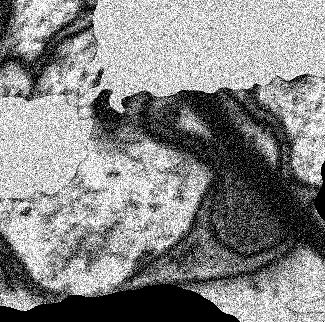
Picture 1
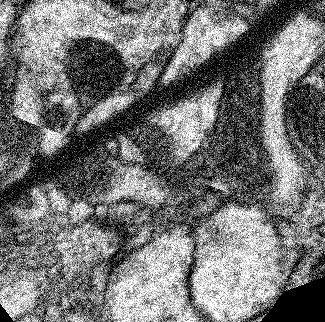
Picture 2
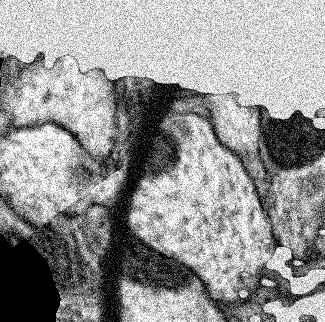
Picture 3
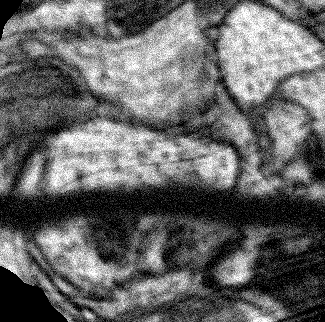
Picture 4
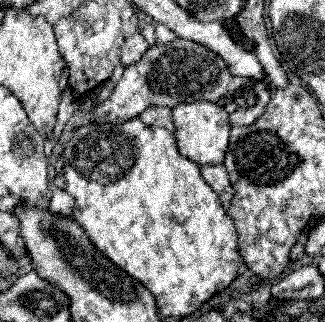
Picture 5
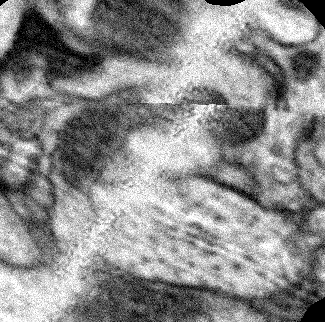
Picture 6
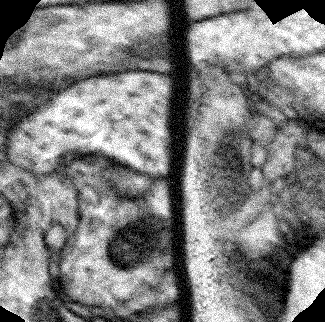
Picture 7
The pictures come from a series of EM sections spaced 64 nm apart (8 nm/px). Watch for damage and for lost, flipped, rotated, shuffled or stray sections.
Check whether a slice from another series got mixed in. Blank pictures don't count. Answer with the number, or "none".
1

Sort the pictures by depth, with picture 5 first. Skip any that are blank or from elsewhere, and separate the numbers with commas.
5, 3, 2, 6, 7, 4

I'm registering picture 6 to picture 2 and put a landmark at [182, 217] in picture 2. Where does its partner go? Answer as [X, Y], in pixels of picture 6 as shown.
[51, 257]

